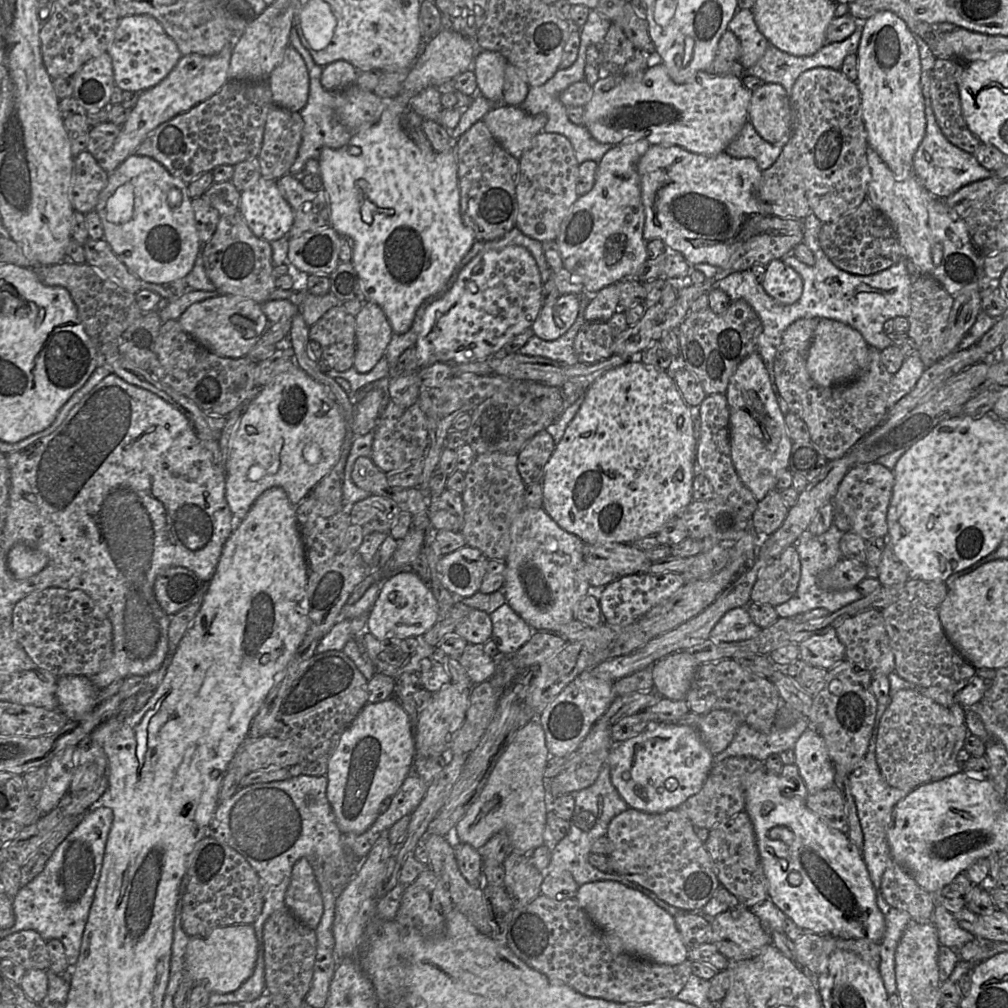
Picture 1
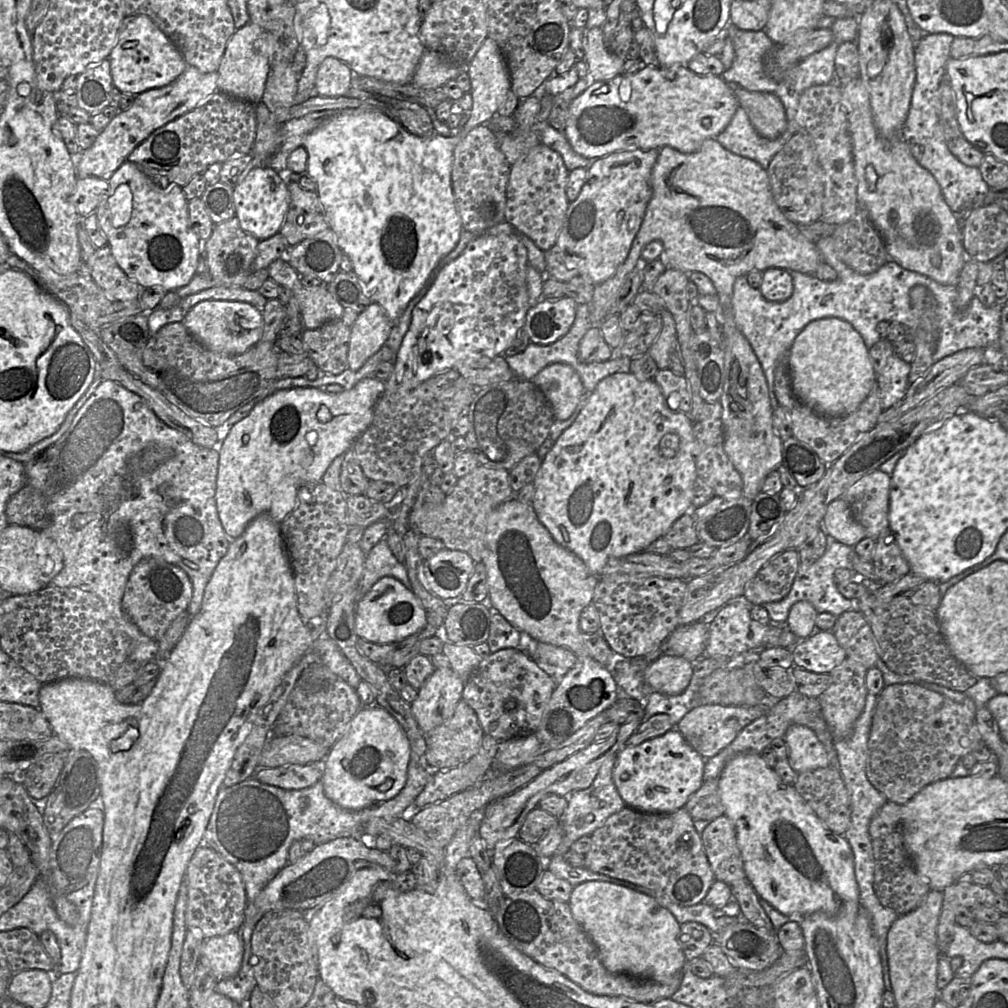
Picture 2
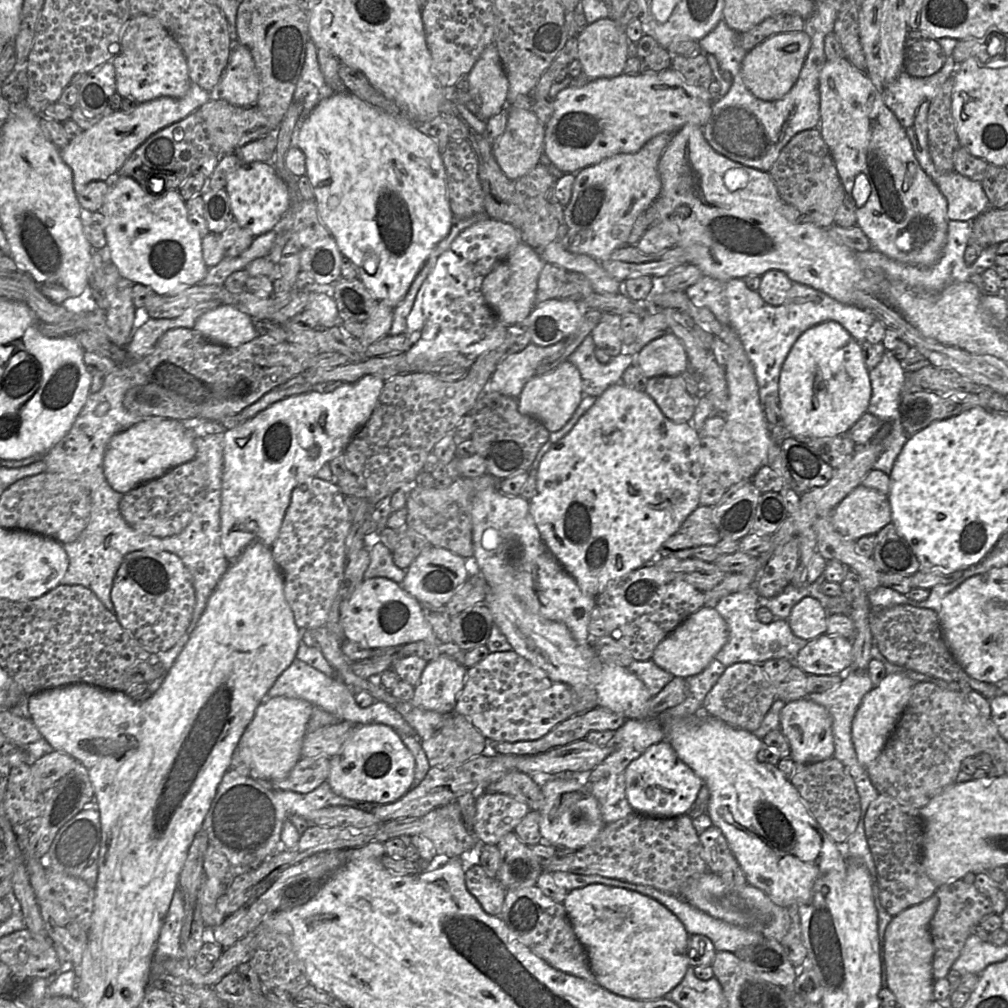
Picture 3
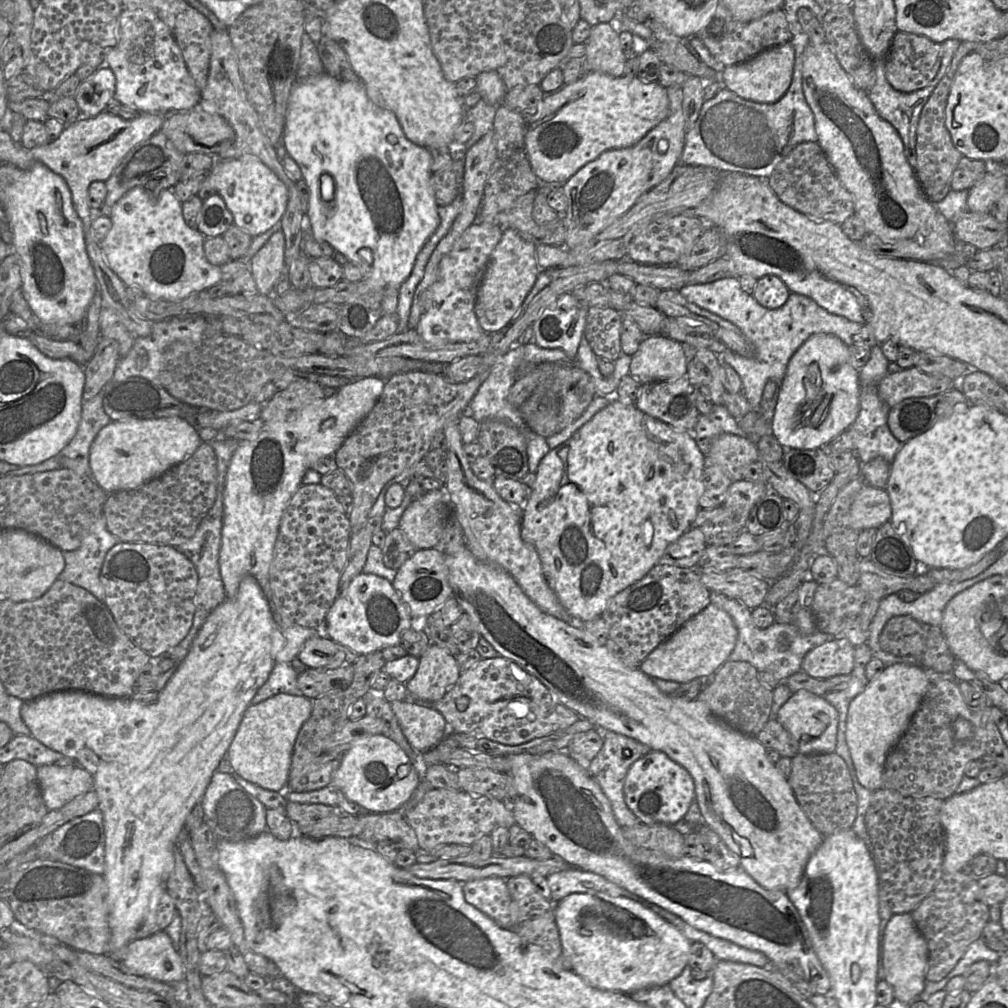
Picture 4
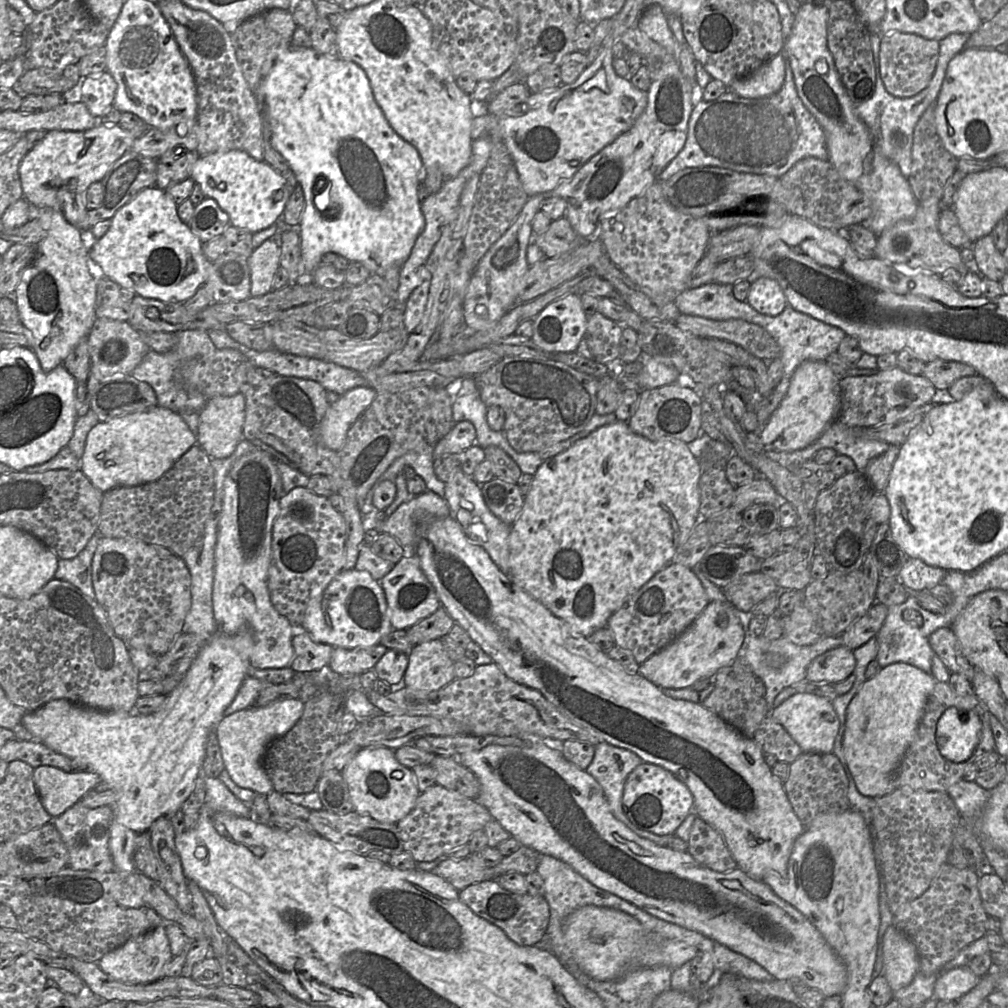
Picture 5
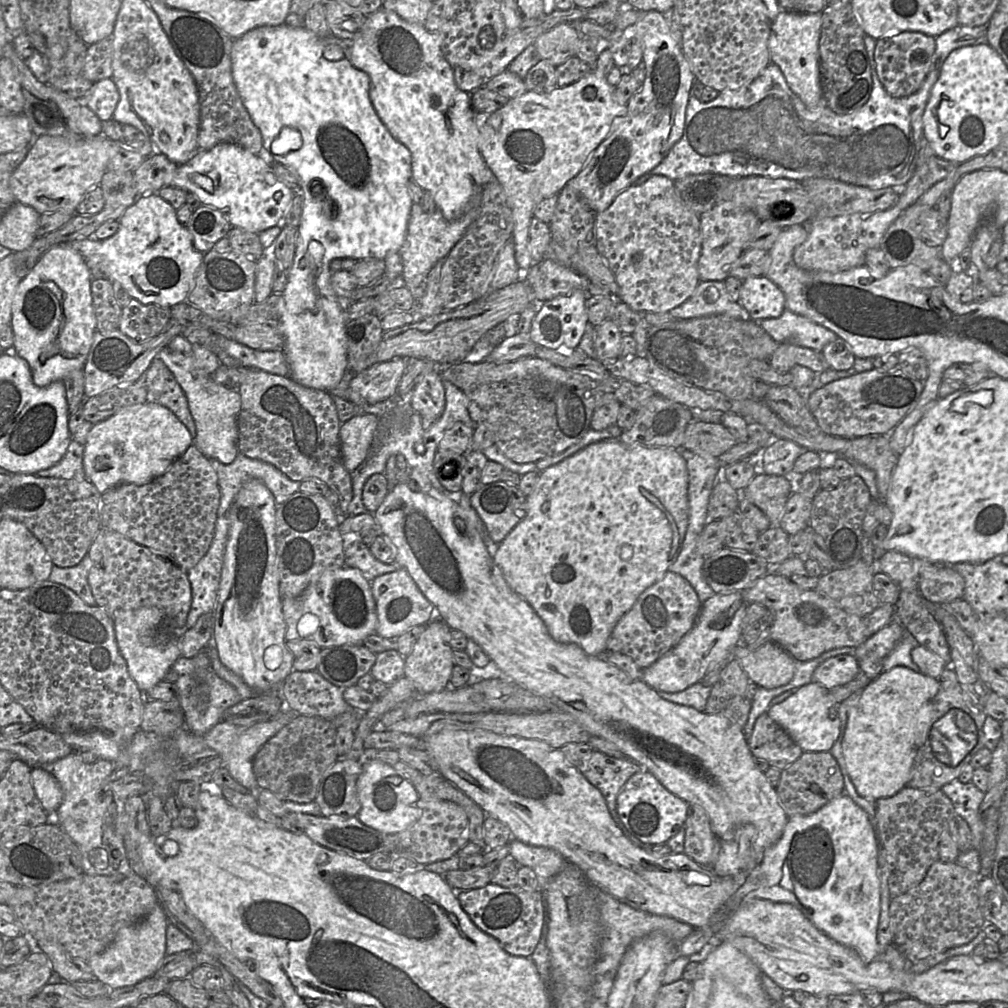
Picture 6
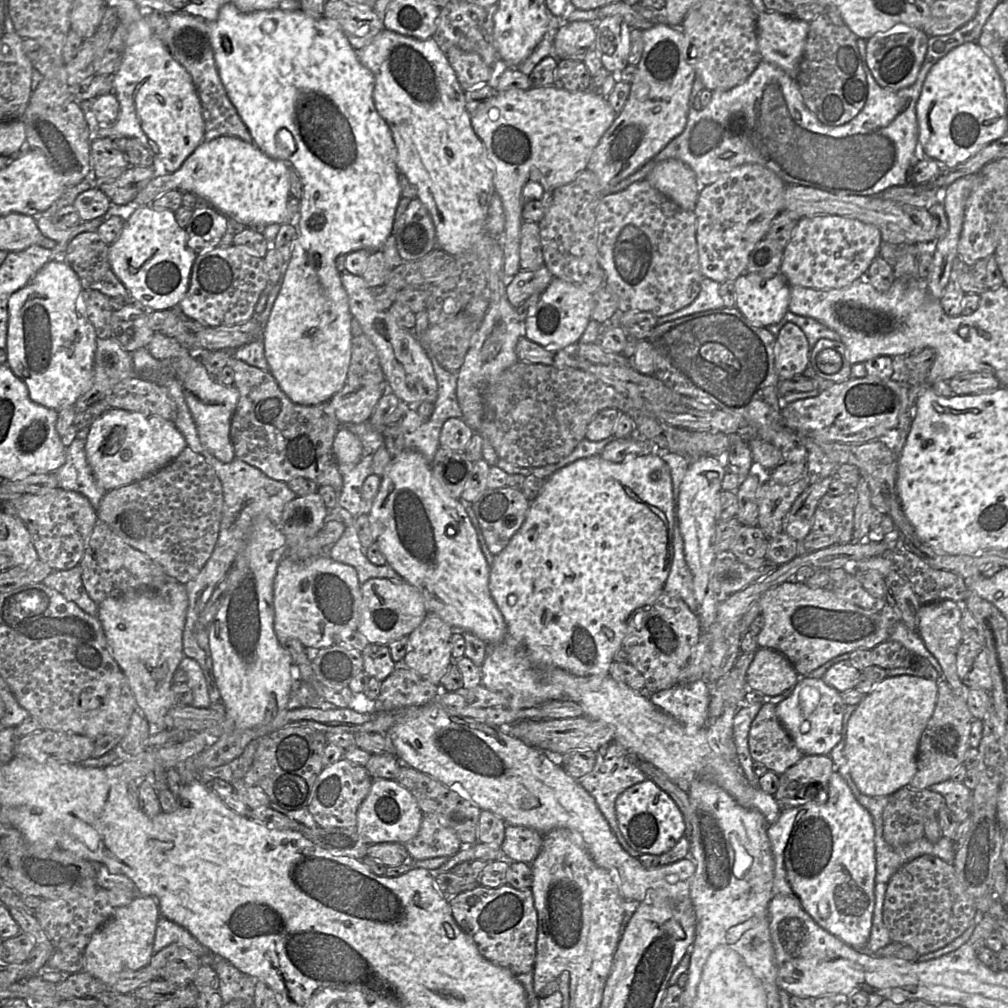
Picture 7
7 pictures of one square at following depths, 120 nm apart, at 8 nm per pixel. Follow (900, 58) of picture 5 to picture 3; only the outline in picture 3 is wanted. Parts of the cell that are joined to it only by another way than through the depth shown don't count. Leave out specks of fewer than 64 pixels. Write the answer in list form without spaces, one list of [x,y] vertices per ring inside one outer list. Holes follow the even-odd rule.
[[[909,30],[904,46],[904,71],[924,78],[938,72],[945,62],[945,53],[938,41]]]

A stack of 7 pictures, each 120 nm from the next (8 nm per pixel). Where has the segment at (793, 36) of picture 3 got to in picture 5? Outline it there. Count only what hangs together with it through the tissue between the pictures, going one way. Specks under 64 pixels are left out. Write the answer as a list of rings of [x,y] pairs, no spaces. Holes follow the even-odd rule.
[[[778,53],[749,75],[733,81],[727,86],[727,90],[745,98],[770,96],[778,92],[783,85],[785,65],[785,57]]]

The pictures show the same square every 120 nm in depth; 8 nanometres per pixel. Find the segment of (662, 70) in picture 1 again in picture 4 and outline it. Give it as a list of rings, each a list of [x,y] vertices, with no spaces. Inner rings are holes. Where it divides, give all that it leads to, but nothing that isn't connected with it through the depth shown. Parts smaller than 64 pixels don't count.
[[[589,72],[556,93],[545,95],[536,114],[526,118],[528,123],[524,143],[527,158],[541,184],[561,185],[603,152],[637,144],[651,129],[663,121],[668,113],[667,89],[657,81],[645,83],[637,76],[613,77],[600,72]]]

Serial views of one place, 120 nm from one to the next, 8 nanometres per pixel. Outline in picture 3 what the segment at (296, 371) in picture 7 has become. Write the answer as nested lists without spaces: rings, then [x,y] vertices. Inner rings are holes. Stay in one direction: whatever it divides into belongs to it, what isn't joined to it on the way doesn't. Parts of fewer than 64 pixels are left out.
[[[350,92],[336,93],[332,95],[331,97],[328,97],[320,101],[319,104],[311,111],[311,113],[306,117],[306,119],[302,123],[299,129],[299,133],[298,133],[298,137],[297,137],[295,145],[298,148],[300,148],[305,155],[305,175],[309,178],[313,186],[314,200],[317,204],[317,212],[322,224],[327,228],[327,230],[329,231],[329,234],[334,238],[336,245],[339,251],[341,252],[342,256],[348,258],[355,265],[355,268],[358,273],[358,279],[362,281],[366,289],[372,294],[372,296],[378,302],[384,301],[390,307],[394,309],[404,299],[413,280],[415,279],[419,270],[422,268],[423,264],[428,259],[430,253],[438,245],[438,243],[442,241],[449,234],[453,224],[454,215],[450,208],[450,204],[449,204],[449,200],[447,196],[446,171],[445,171],[445,167],[442,160],[442,152],[439,150],[438,145],[429,135],[427,135],[425,132],[421,132],[419,129],[419,125],[417,125],[414,121],[410,119],[396,118],[390,114],[387,114],[386,112],[369,105],[368,103],[364,102],[359,97],[356,97]]]

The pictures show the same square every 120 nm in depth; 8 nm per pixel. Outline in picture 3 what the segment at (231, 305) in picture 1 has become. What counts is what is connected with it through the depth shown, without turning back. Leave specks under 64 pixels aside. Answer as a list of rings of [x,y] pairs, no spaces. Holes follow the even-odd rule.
[[[226,304],[202,314],[194,329],[207,340],[227,347],[238,347],[258,337],[254,319]]]

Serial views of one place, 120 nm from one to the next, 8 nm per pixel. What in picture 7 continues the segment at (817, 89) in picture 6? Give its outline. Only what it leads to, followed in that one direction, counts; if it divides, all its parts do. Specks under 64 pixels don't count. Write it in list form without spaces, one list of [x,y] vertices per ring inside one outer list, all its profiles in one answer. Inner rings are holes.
[[[775,11],[757,16],[757,42],[762,60],[785,71],[795,80],[803,55],[809,22]]]

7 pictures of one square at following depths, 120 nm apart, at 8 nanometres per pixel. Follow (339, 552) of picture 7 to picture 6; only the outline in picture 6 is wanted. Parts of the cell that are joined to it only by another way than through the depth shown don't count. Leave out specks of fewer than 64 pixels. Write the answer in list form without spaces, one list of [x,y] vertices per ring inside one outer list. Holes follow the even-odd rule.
[[[359,535],[347,538],[347,544],[344,548],[344,565],[359,569],[363,577],[370,583],[375,577],[399,568],[395,562],[385,564],[376,559],[369,547],[359,538]]]

